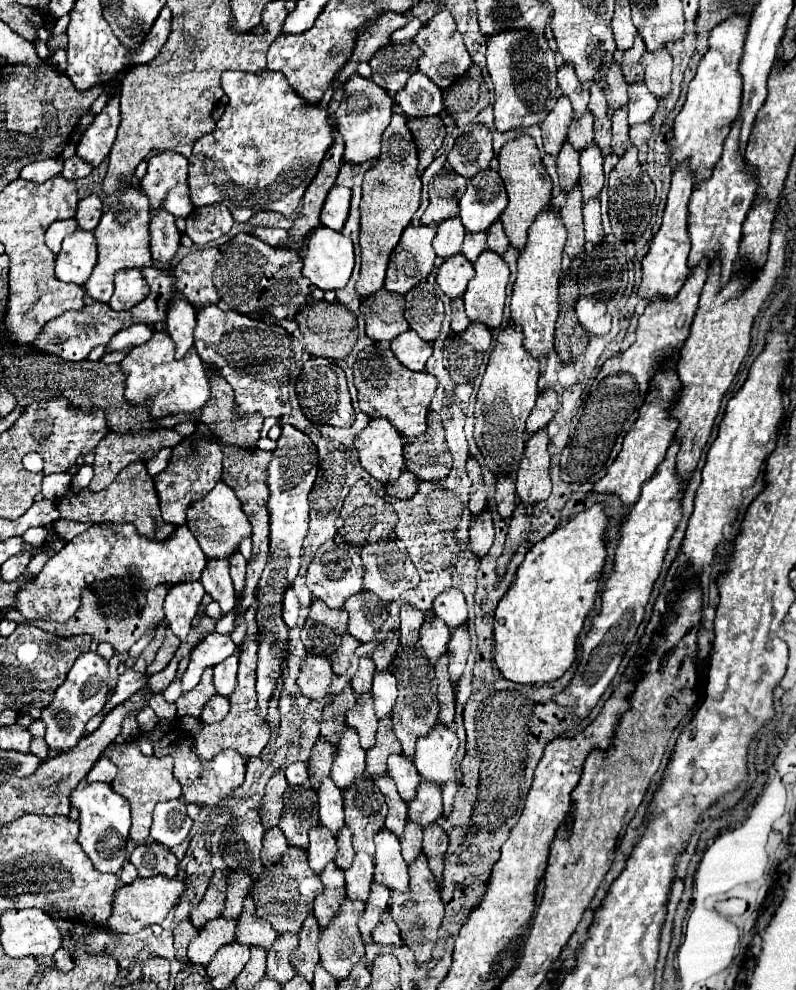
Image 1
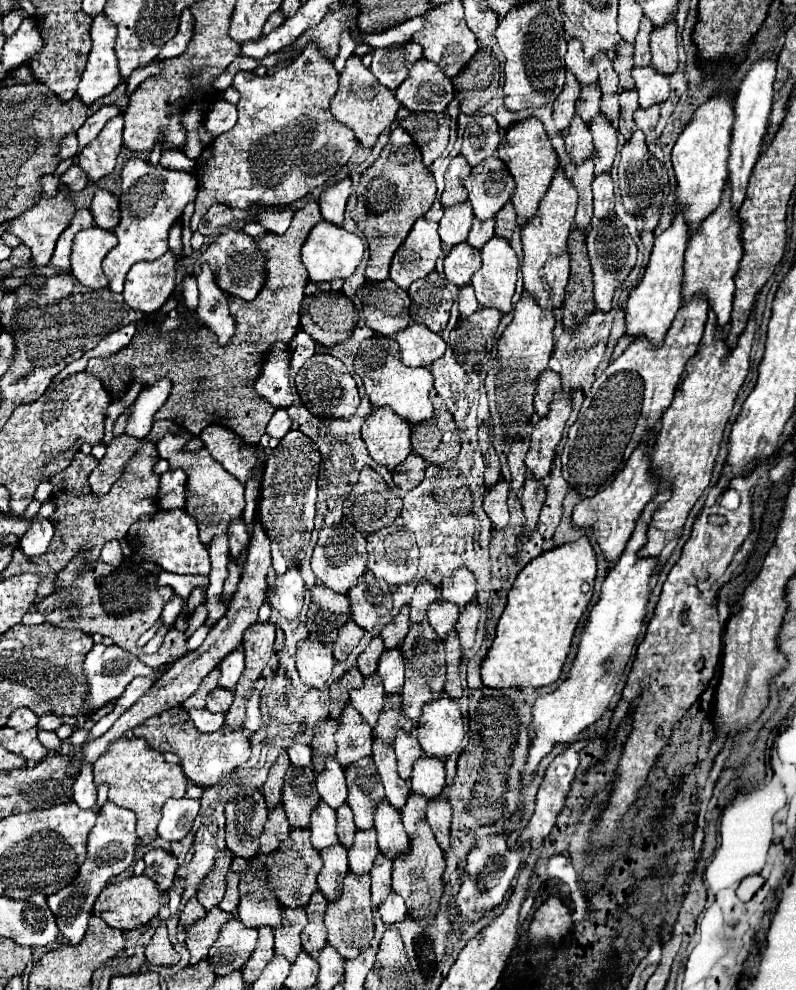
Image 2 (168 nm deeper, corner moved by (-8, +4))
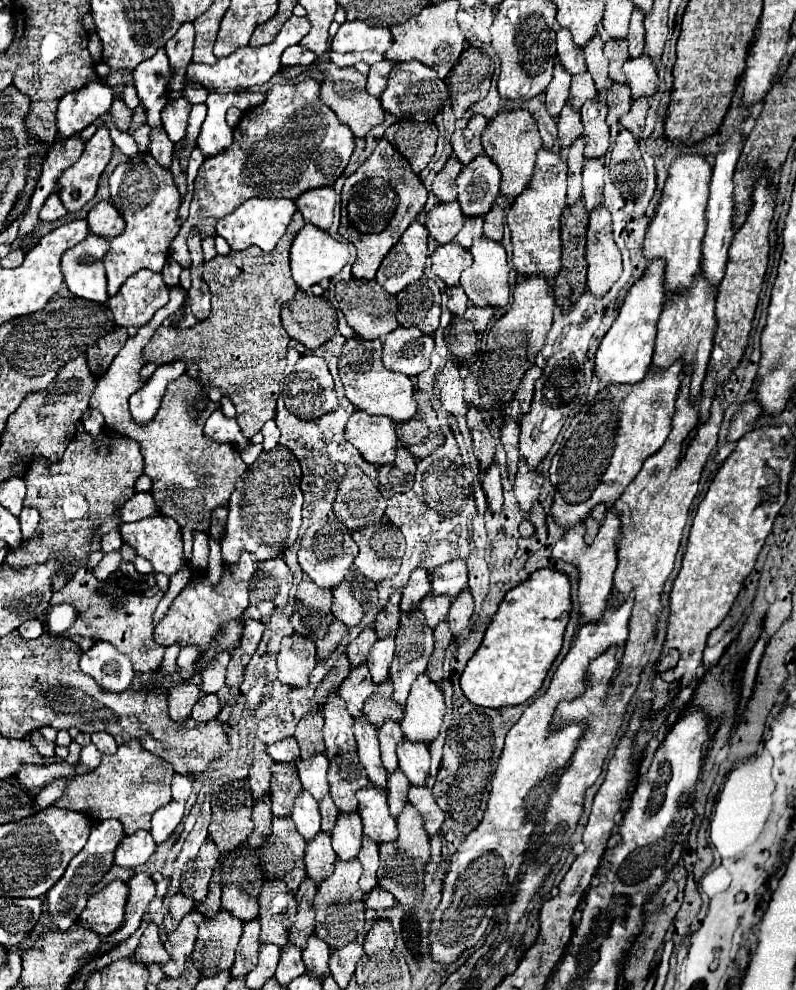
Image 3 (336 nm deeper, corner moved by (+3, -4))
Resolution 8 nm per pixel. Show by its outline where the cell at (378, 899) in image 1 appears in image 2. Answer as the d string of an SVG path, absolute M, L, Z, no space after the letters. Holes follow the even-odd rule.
M378 852L376 860L374 860L374 868L370 872L370 876L372 876L372 906L380 906L392 892L390 872L392 872L392 862Z

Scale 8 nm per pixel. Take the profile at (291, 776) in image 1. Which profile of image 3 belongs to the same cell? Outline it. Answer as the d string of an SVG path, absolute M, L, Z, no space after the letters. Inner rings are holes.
M291 736L291 738L285 738L285 740L273 742L273 744L267 746L267 754L269 754L275 762L295 762L295 760L299 758L297 740Z

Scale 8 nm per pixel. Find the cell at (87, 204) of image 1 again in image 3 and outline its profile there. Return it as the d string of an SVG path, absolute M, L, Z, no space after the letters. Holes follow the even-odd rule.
M99 202L97 206L93 206L87 214L87 224L93 234L107 240L119 236L125 230L125 220L111 202Z

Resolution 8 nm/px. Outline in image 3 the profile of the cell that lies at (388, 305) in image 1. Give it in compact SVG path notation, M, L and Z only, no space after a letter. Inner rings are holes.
M351 278L349 282L339 282L335 286L335 298L339 302L339 308L345 314L347 324L365 340L383 340L389 332L393 332L399 324L395 320L395 296L385 292L375 280L357 280Z

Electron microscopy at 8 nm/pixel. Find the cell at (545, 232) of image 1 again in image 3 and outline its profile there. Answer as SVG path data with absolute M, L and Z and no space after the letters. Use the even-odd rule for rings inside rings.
M541 148L537 152L535 172L527 184L527 188L513 200L507 224L511 230L513 242L513 264L519 276L545 274L547 280L555 278L561 268L561 240L559 240L559 218L567 208L567 174L557 172L555 168L567 168L567 160L549 148Z

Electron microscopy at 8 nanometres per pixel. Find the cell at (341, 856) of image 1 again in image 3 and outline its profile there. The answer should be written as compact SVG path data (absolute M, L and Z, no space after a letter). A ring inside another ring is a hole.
M325 794L325 796L321 798L321 802L319 802L319 812L321 812L321 830L331 832L335 820L337 820L337 816L339 816L339 810L337 810L337 806L335 806L335 802L333 802L333 798L331 798L329 794Z

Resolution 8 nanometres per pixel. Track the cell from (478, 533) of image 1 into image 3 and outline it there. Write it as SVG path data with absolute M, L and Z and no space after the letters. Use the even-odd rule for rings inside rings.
M493 462L483 478L483 490L489 502L489 508L493 512L499 512L503 506L503 488L501 488L501 474L499 474L499 466Z

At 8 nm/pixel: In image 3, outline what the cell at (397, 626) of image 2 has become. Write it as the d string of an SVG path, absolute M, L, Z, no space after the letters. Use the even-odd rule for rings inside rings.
M395 590L389 598L389 602L385 604L385 608L377 614L375 620L375 630L377 636L387 636L387 634L395 634L397 626L399 626L399 600L401 600L401 590Z

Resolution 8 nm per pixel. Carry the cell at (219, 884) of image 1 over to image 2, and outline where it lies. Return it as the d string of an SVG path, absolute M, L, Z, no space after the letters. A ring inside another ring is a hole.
M222 852L216 862L212 872L208 874L208 878L198 886L198 902L204 906L204 910L212 910L214 906L218 906L224 898L226 892L226 874L230 870L230 862L232 862L232 852Z

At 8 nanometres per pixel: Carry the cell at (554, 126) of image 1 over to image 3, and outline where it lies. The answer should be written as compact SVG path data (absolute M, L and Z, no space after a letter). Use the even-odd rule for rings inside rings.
M557 64L553 80L549 82L549 86L545 90L545 106L553 118L557 118L561 108L567 104L569 84L571 84L571 74L561 64Z

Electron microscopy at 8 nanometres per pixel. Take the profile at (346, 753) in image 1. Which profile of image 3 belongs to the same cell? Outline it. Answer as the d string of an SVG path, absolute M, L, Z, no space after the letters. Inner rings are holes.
M329 694L323 704L323 738L327 746L327 756L333 758L337 754L355 752L355 736L353 736L353 718L345 708L345 702L339 694Z

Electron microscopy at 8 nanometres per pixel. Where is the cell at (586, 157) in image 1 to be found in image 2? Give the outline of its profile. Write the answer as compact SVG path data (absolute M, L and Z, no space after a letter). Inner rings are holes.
M604 114L596 116L590 124L590 132L594 138L594 174L606 174L610 172L616 156L616 130L610 126L610 122L604 118Z

